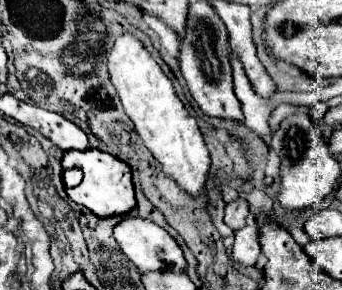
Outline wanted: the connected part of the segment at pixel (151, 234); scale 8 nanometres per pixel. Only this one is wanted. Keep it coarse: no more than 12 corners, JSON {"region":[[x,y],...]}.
{"region":[[142,218],[122,220],[114,238],[144,272],[158,260],[184,272],[178,242]]}

